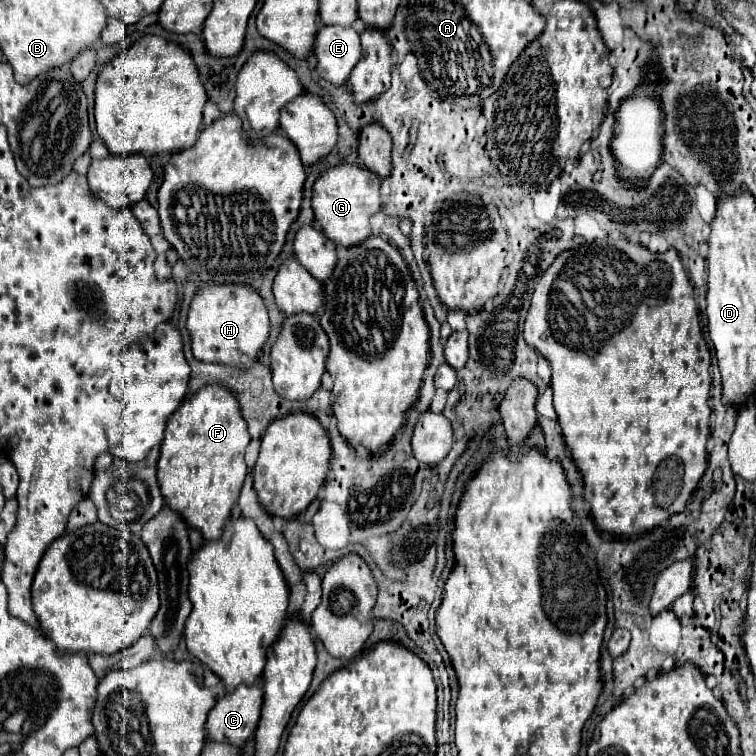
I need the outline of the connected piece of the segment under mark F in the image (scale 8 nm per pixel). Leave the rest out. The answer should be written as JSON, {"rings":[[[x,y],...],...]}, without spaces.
{"rings":[[[206,386],[204,390],[190,394],[184,400],[184,404],[168,418],[158,460],[158,484],[166,504],[172,510],[180,512],[186,524],[200,530],[206,540],[220,538],[224,518],[232,514],[232,506],[238,500],[248,470],[244,460],[248,442],[250,442],[248,424],[240,414],[240,406],[236,406],[236,398],[232,398],[232,394],[224,390],[224,386]]]}

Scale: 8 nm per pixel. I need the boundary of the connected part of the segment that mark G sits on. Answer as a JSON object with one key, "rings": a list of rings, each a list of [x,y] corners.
{"rings":[[[336,164],[324,170],[312,188],[312,210],[324,234],[340,246],[354,246],[356,242],[364,242],[366,238],[370,238],[372,228],[368,218],[382,206],[378,188],[380,178],[376,178],[376,174],[368,172],[368,168],[364,166]]]}

